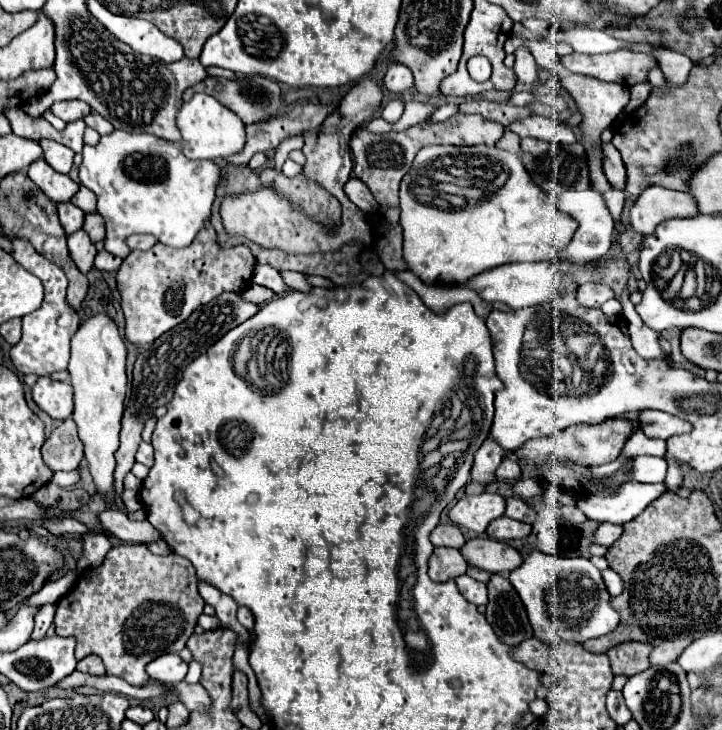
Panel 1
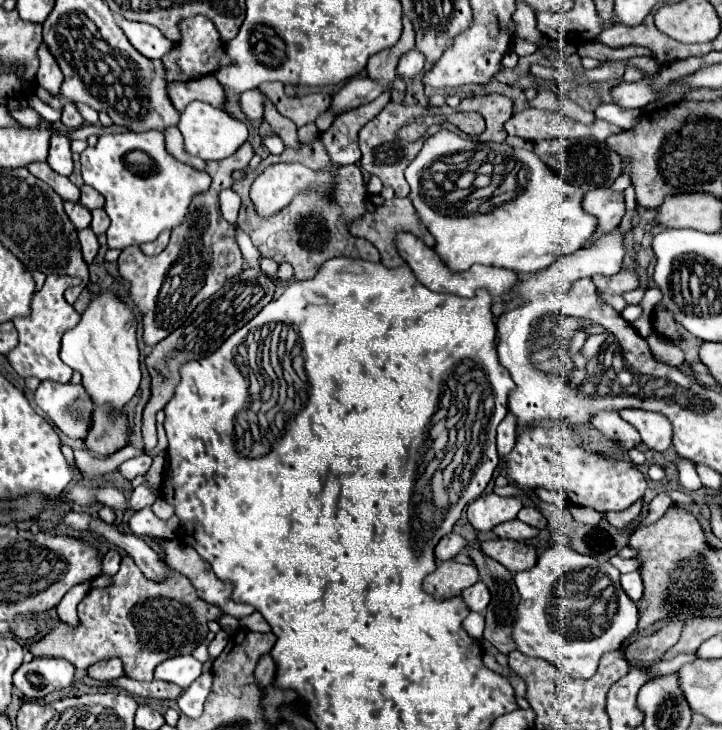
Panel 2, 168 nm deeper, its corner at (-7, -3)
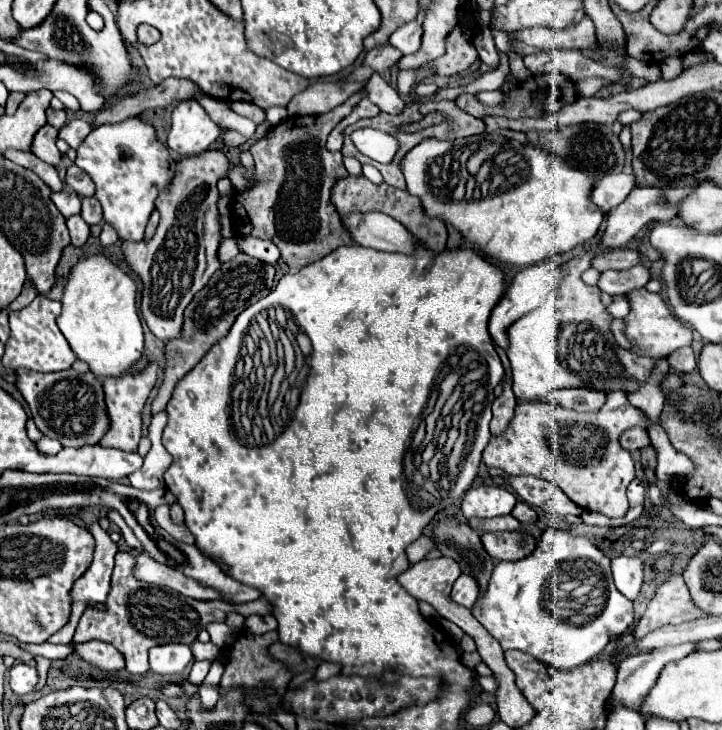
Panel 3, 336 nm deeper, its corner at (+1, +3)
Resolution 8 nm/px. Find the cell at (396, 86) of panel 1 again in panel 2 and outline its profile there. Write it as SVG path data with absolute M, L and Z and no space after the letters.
M416 48L412 52L406 52L398 62L398 76L404 80L422 74L422 70L424 70L424 56L420 56Z

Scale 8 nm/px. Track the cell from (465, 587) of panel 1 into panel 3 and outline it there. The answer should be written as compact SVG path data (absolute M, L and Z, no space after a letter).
M460 574L458 580L456 580L454 586L452 586L452 600L458 602L460 606L466 606L466 608L470 608L470 606L476 602L478 594L480 594L478 584L476 584L476 580L474 580L472 576L468 576L468 574Z

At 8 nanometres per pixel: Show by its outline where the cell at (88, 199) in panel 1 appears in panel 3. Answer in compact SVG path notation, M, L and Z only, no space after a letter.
M72 164L70 168L68 168L68 172L66 172L66 184L68 184L68 188L70 190L74 190L80 198L84 198L84 196L94 196L94 180L82 170L82 168L78 168L76 164Z

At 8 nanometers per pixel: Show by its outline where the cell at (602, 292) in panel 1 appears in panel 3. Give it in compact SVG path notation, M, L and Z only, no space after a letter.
M614 248L614 250L608 250L604 254L598 254L592 264L598 270L628 270L640 262L642 262L642 254L638 250Z

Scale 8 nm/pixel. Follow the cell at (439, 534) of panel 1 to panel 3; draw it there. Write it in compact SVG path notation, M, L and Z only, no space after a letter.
M420 536L420 538L416 538L412 544L408 544L406 556L408 556L410 564L416 564L416 562L420 562L432 548L434 548L434 546L432 546L432 540L430 540L428 536Z

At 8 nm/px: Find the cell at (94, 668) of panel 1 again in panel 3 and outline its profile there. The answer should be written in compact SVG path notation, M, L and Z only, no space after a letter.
M84 642L74 644L74 648L82 660L104 672L120 672L126 666L124 656L108 642Z

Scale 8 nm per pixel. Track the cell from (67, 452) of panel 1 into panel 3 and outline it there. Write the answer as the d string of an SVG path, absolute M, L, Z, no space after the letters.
M150 362L140 374L130 376L118 376L118 378L104 378L104 392L106 392L106 406L108 406L108 416L112 418L112 430L100 440L102 446L108 448L120 448L124 452L136 452L138 442L142 438L142 410L144 404L156 384L158 378L158 364Z

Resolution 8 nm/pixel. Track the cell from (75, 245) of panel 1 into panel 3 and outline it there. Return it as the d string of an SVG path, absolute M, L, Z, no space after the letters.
M70 216L66 220L68 230L70 230L70 240L74 246L84 246L84 242L90 236L90 226L84 222L82 216Z

